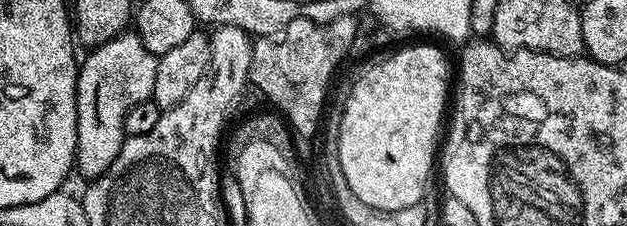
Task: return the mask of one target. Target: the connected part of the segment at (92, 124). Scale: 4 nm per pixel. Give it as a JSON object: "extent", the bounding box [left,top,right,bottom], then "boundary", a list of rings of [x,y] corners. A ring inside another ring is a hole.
{"extent":[75,33,159,180],"boundary":[[[124,33],[113,41],[86,52],[87,60],[79,63],[77,77],[77,145],[75,146],[75,167],[84,175],[84,180],[100,179],[117,161],[117,153],[121,153],[123,143],[127,140],[125,129],[125,113],[133,109],[133,105],[141,105],[141,101],[151,98],[153,85],[157,77],[159,60],[145,47],[137,33]]]}

